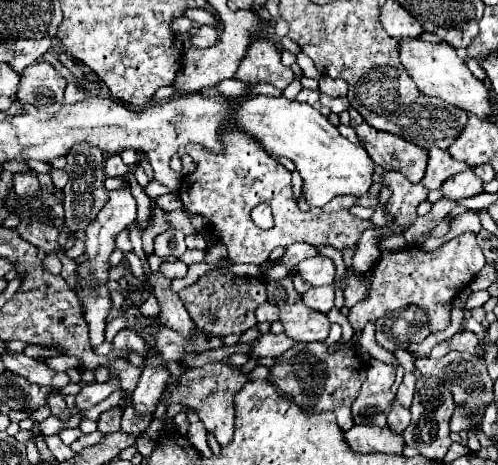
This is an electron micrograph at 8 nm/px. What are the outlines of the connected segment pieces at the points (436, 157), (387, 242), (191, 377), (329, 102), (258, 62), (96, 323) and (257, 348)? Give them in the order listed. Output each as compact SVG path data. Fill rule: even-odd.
M432 147L428 151L430 159L428 159L428 167L426 167L426 175L422 179L422 185L426 189L438 189L442 187L442 183L456 175L456 173L462 173L462 171L468 171L472 169L470 165L464 165L462 161L456 161L448 151L440 151L436 147Z
M394 233L394 235L388 235L388 237L384 237L382 239L382 243L380 243L380 247L384 247L384 249L404 249L408 243L406 243L406 239L404 239L404 235L402 233Z
M208 363L200 369L188 369L186 375L182 375L178 379L178 383L180 385L176 389L170 389L166 403L168 405L182 403L186 407L194 407L198 411L198 417L204 423L206 431L210 431L216 437L220 447L230 445L232 435L234 435L234 417L236 417L234 409L232 409L232 397L246 383L246 375L240 373L240 367L230 367L226 363Z
M320 95L320 103L324 107L328 107L332 113L342 113L350 107L348 99L346 97L340 97L340 99L334 99L334 97L328 97L328 95Z
M266 39L252 41L234 77L248 83L270 83L280 91L286 89L294 79L292 69L280 65L278 49Z
M126 187L124 191L110 191L108 203L100 209L94 223L90 223L86 229L84 243L86 243L88 261L78 265L78 277L80 277L80 283L78 283L80 293L78 295L84 305L84 319L88 321L92 347L98 347L106 341L104 329L106 329L106 317L108 317L108 309L110 309L110 291L106 289L106 281L108 281L108 257L114 251L114 237L134 221L136 221L136 201L134 201L130 189Z
M264 333L260 335L256 341L250 343L250 355L252 357L278 357L282 355L286 349L290 349L292 345L296 345L296 341L292 341L290 337L282 335L274 335L274 333Z

